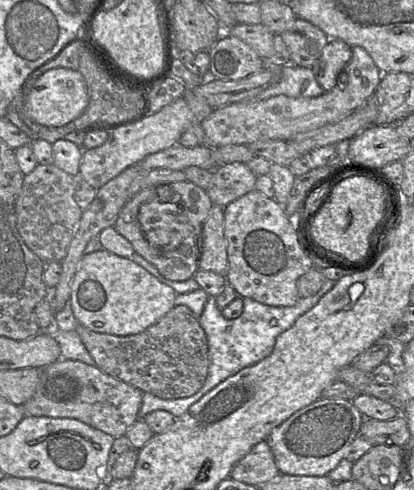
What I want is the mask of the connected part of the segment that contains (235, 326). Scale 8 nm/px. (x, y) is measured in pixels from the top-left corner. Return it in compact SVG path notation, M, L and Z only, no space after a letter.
M326 280L315 295L300 297L293 306L269 306L251 298L243 298L242 314L235 319L226 319L222 315L222 309L217 307L215 297L209 296L203 289L177 294L174 301L175 306L189 307L195 316L199 317L199 323L207 336L210 360L208 375L203 386L189 397L164 399L150 393L143 393L139 419L143 420L147 414L155 410L165 410L176 418L180 417L192 404L199 401L219 383L270 355L277 336L291 328L300 316L312 309L330 286L331 280Z

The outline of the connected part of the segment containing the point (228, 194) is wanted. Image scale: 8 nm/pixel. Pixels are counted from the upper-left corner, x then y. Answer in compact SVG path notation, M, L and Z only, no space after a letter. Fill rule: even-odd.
M232 162L213 170L213 184L207 190L215 206L226 207L241 196L255 189L257 175L246 163Z

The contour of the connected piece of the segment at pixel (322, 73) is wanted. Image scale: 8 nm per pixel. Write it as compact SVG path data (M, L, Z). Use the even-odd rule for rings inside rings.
M330 39L329 42L325 45L321 52L321 55L311 67L316 80L325 92L330 91L336 86L336 84L338 83L338 77L340 77L340 75L344 76L344 74L348 73L345 71L345 67L349 63L351 56L352 47L343 40Z

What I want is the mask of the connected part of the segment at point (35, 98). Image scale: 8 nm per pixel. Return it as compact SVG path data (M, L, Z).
M54 68L43 73L33 84L25 90L25 114L37 124L48 127L59 127L75 120L83 114L89 105L87 86L83 75L78 70L68 68Z

